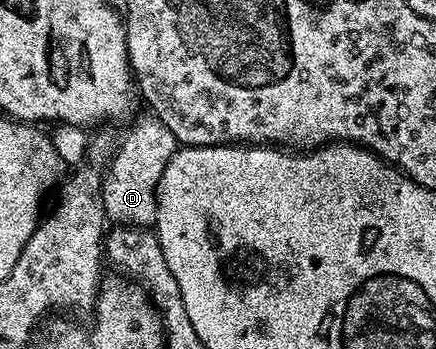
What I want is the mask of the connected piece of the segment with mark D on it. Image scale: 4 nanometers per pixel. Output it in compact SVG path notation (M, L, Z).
M144 113L139 116L124 141L116 148L100 182L100 202L104 216L123 227L145 229L156 219L156 195L165 167L177 152L179 144L169 127L158 116Z

